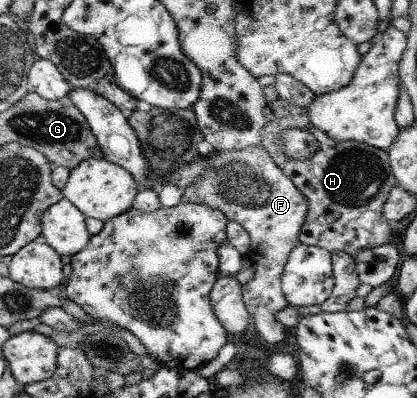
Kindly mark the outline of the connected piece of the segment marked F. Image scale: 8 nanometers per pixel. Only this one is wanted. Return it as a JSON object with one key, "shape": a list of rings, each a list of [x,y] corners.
{"shape":[[[256,146],[237,152],[217,153],[213,167],[199,184],[186,189],[181,203],[209,205],[222,211],[230,222],[239,223],[249,233],[252,244],[248,257],[255,267],[255,274],[253,279],[242,285],[243,300],[262,339],[266,343],[274,343],[274,349],[277,349],[283,343],[284,326],[276,321],[274,315],[289,305],[282,293],[281,275],[290,252],[300,243],[299,233],[309,206],[307,199],[294,187],[294,183],[290,183],[290,178],[282,173],[280,167],[276,167],[268,152],[262,146]]]}

